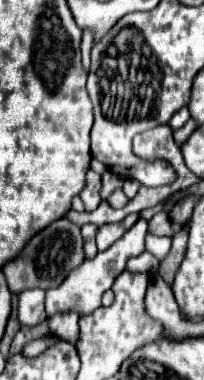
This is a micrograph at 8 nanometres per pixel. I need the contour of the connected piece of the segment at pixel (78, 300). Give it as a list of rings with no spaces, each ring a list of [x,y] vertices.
[[[141,217],[119,241],[115,241],[109,249],[105,249],[103,253],[97,253],[93,259],[83,261],[77,269],[73,269],[67,279],[63,281],[63,285],[55,287],[55,289],[47,289],[47,297],[45,297],[45,311],[47,315],[55,315],[55,313],[67,313],[67,311],[75,311],[77,315],[87,315],[93,313],[93,309],[97,309],[101,305],[101,295],[103,291],[111,289],[113,281],[117,279],[117,275],[125,269],[125,263],[129,257],[139,255],[145,251],[145,233],[147,233],[147,221]]]

